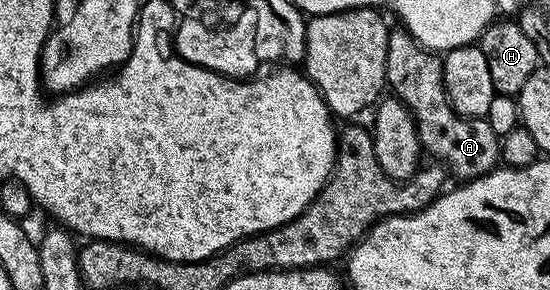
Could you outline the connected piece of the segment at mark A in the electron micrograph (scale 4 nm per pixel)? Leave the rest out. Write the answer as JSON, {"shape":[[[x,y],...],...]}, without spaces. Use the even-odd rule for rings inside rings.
{"shape":[[[401,27],[390,30],[386,83],[389,92],[403,101],[414,116],[418,138],[423,150],[430,153],[435,162],[443,165],[447,174],[465,183],[491,173],[500,165],[500,133],[486,119],[462,117],[452,107],[444,87],[442,57],[425,49],[411,33]]]}

